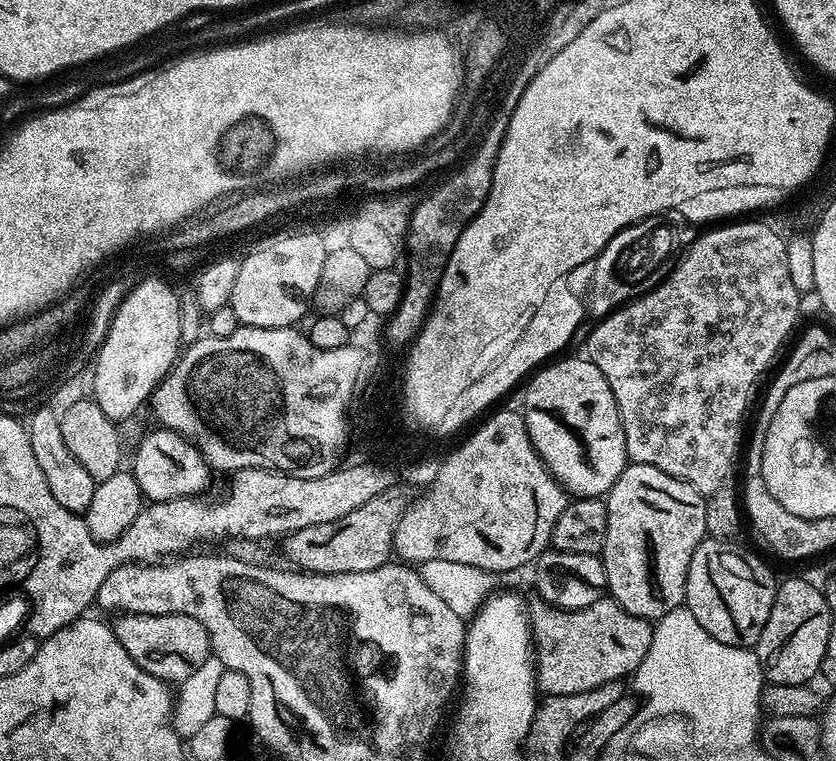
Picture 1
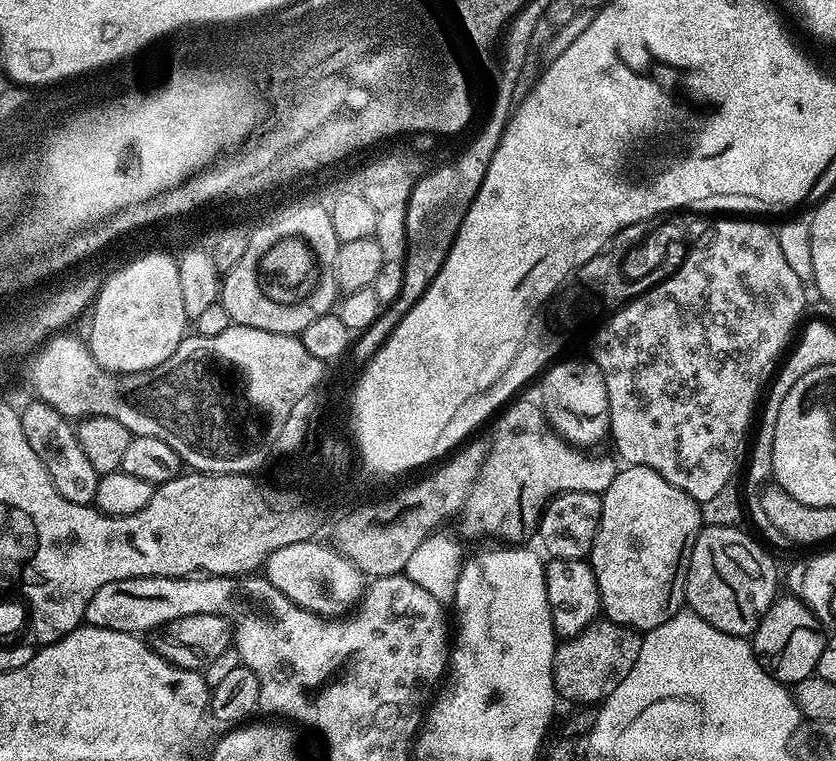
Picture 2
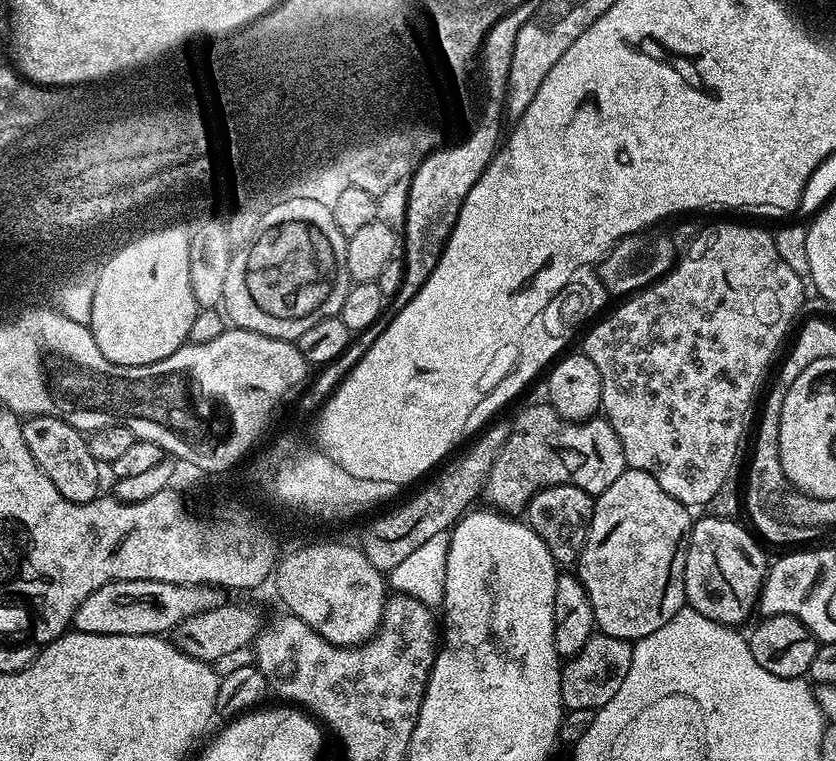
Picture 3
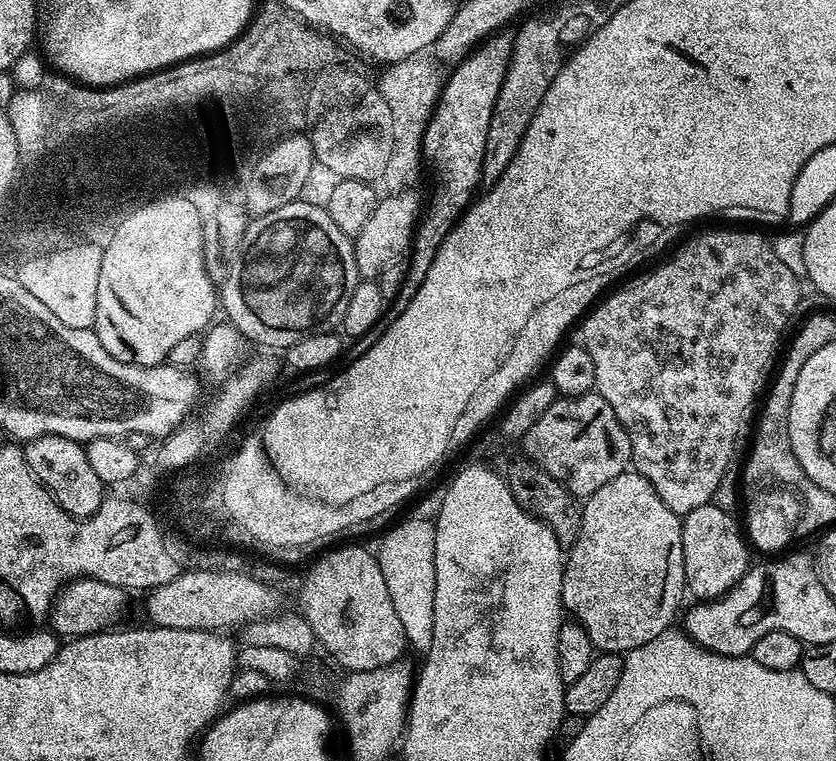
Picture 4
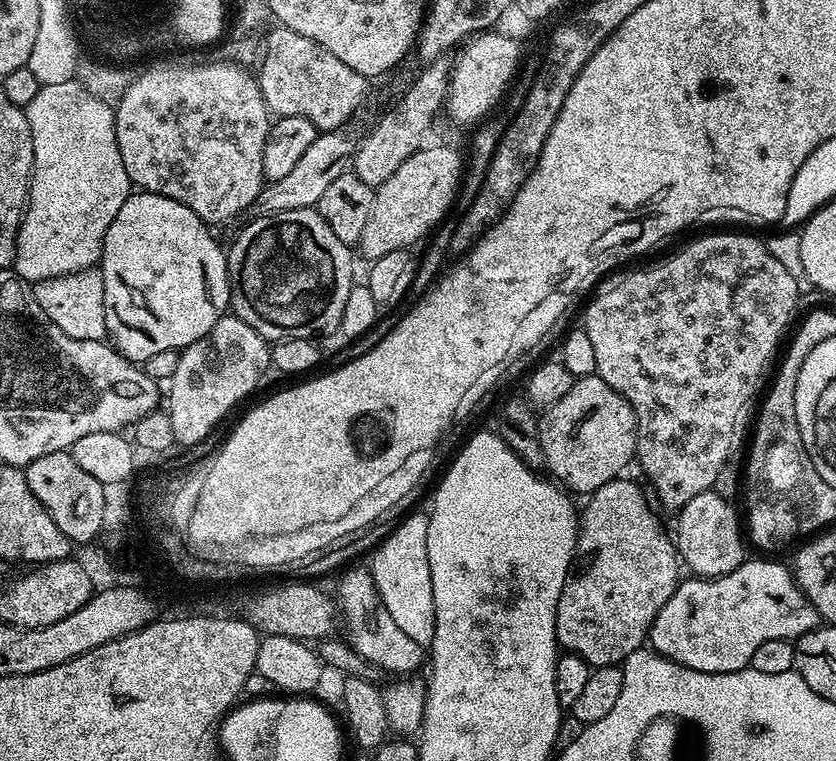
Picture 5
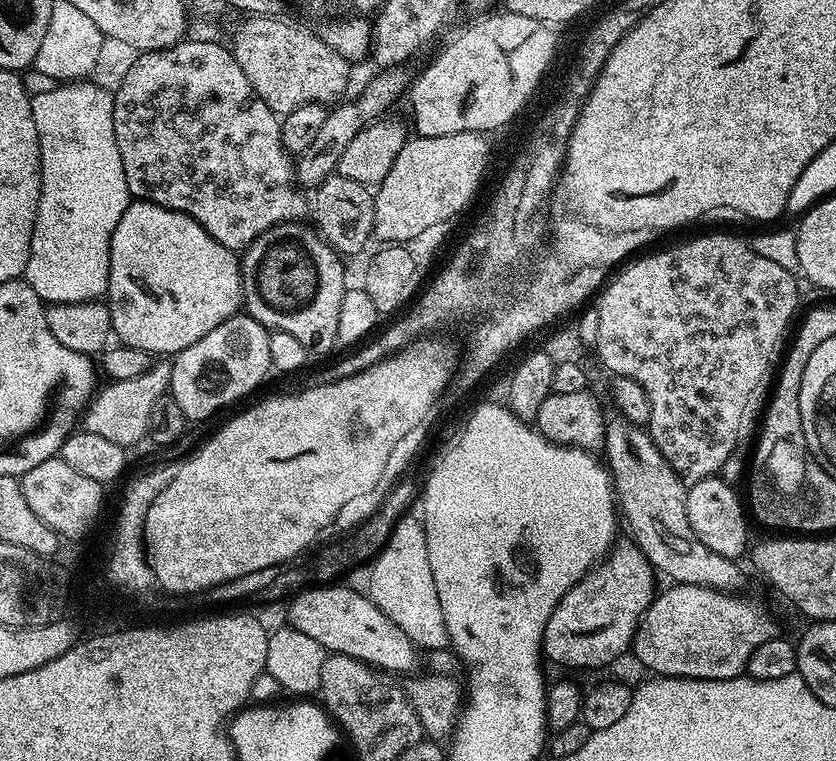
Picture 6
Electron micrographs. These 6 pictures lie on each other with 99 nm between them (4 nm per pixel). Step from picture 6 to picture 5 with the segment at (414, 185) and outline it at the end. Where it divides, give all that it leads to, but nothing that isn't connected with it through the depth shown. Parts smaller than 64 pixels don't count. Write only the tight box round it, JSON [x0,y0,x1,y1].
[358,142,461,262]

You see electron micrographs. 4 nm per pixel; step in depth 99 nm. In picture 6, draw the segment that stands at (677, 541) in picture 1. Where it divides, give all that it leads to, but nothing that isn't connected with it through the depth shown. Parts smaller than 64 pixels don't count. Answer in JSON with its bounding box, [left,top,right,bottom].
[543,542,658,668]

